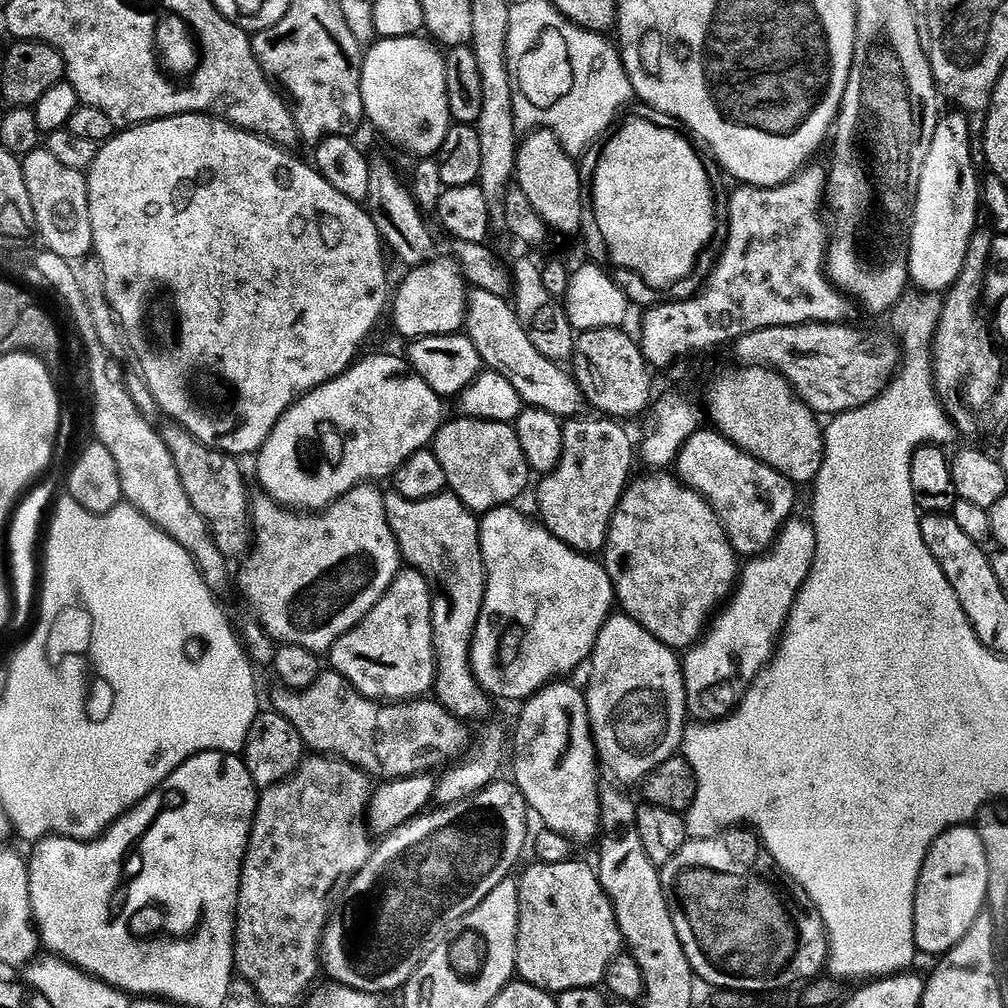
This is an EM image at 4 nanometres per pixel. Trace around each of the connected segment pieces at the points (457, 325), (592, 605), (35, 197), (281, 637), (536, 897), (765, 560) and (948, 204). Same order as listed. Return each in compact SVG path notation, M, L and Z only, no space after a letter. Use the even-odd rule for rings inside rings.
M433 258L426 264L420 264L411 269L408 277L400 284L400 289L395 289L394 299L390 304L390 316L396 319L396 328L407 338L419 338L422 336L451 336L459 333L465 327L468 314L468 297L470 295L469 285L464 279L460 265L455 259L439 260Z
M505 506L502 508L495 508L492 512L483 513L482 519L480 520L480 549L484 555L484 571L486 573L486 583L484 586L484 605L480 611L480 617L476 623L476 633L472 636L472 669L476 675L476 681L484 687L484 691L489 696L495 698L497 701L500 700L517 700L517 702L523 702L530 696L535 696L537 692L541 692L544 688L547 688L549 684L559 681L561 678L568 678L572 671L575 670L579 664L587 665L592 658L592 651L596 649L596 643L598 642L598 634L603 630L605 622L607 622L609 616L613 615L614 612L614 601L616 600L616 591L612 588L610 582L610 574L604 569L603 563L599 559L593 558L591 555L575 552L570 546L566 546L558 538L554 538L554 534L549 532L544 527L543 523L537 522L535 519L527 520L522 513L519 512L519 507L516 506Z
M41 146L28 156L23 157L24 181L26 190L30 194L30 206L34 210L36 219L34 228L40 232L40 240L47 251L58 254L58 258L66 258L69 262L81 260L86 256L93 255L94 230L90 222L90 198L88 197L88 178L82 171L71 168L64 160L59 160L52 152L47 152L47 147Z
M361 486L352 488L346 495L329 504L327 508L317 511L315 514L301 514L299 511L285 508L276 503L271 496L260 494L260 497L253 499L250 504L250 524L254 529L254 543L251 545L250 551L247 553L246 559L243 561L244 569L240 572L240 588L244 591L244 596L248 599L248 604L252 607L255 619L261 628L272 637L273 640L281 645L293 644L294 646L302 646L306 650L317 654L328 654L334 645L338 642L338 638L345 636L350 629L355 628L360 621L366 618L366 614L370 614L373 606L380 601L386 594L386 590L392 584L393 578L402 571L402 557L400 555L400 547L394 538L394 534L390 530L390 522L386 518L386 506L384 505L385 493L379 492L376 486Z
M569 858L561 864L542 864L532 862L532 865L524 872L524 877L519 877L518 887L520 889L520 925L518 926L518 934L516 935L516 971L515 975L519 977L523 983L532 984L536 988L541 988L544 992L559 994L566 990L574 990L575 988L595 988L604 979L607 967L610 966L612 960L618 956L625 947L624 935L620 933L620 927L616 921L616 915L612 909L610 898L605 894L604 887L600 884L600 877L597 869L592 868L588 864L579 864L576 858Z
M789 519L780 529L776 543L765 555L749 559L745 568L743 565L726 607L711 621L703 639L687 649L682 667L693 721L711 722L732 715L752 681L772 659L796 595L806 582L816 557L816 531L807 519L796 519Z
M964 114L956 116L941 115L934 130L934 142L930 142L930 154L926 154L926 166L922 166L922 178L918 182L916 209L912 215L912 235L908 238L908 275L911 283L925 293L947 293L955 284L964 269L968 247L972 235L976 233L978 221L982 216L982 184L976 180L976 164L972 161L972 128L969 117Z

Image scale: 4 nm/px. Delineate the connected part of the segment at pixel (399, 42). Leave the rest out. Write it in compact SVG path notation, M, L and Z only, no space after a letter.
M420 36L381 39L376 43L380 44L369 50L368 57L363 57L364 69L360 75L367 123L372 123L390 143L397 144L415 158L435 157L454 123L448 109L441 49Z

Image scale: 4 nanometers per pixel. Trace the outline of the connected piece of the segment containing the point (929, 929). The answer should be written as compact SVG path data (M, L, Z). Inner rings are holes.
M975 827L949 828L928 851L920 871L914 902L916 946L935 958L958 946L985 911L987 901L987 862L982 838Z

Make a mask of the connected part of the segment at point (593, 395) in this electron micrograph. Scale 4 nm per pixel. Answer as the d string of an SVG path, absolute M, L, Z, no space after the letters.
M617 328L581 331L576 338L576 349L570 361L570 371L582 390L585 401L597 408L597 413L608 418L638 416L653 403L652 375L648 359L639 343Z

